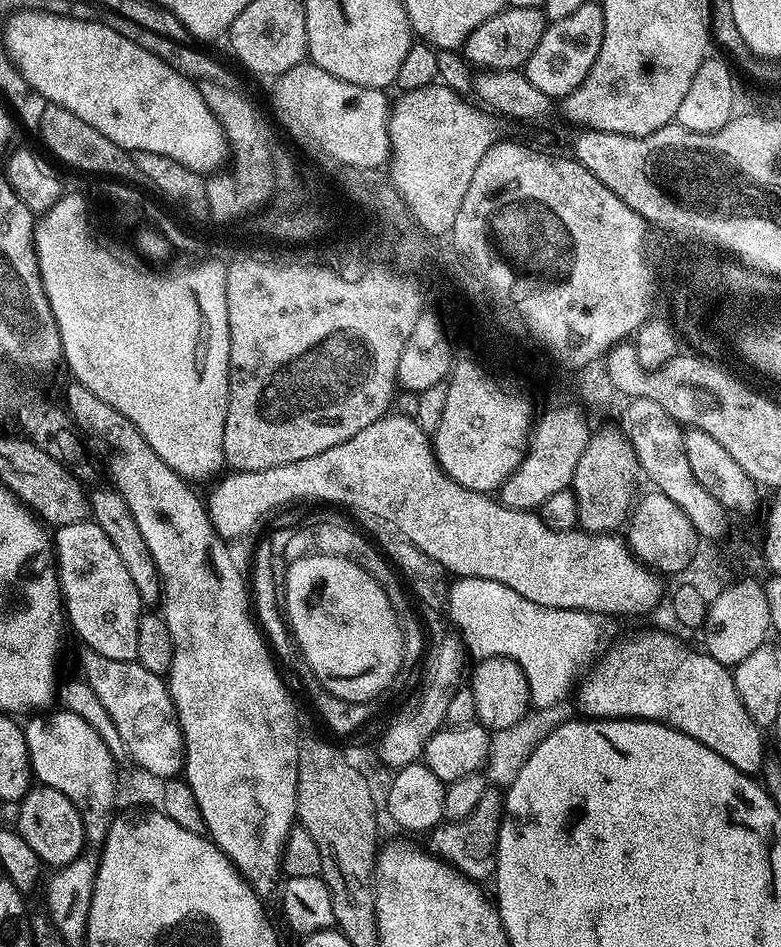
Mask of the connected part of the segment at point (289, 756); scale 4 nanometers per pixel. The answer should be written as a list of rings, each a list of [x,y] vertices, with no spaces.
[[[75,382],[69,384],[66,411],[71,416],[73,425],[90,441],[91,451],[93,448],[104,459],[104,464],[108,467],[108,476],[112,479],[111,487],[118,494],[122,494],[122,498],[126,498],[126,506],[130,506],[130,514],[134,514],[134,522],[138,522],[138,534],[142,534],[142,538],[154,558],[156,573],[160,576],[162,605],[164,604],[162,617],[173,642],[173,660],[171,666],[169,666],[166,681],[184,739],[183,779],[188,781],[190,790],[194,790],[194,799],[202,810],[202,818],[208,827],[207,835],[212,843],[217,844],[224,851],[228,861],[244,875],[245,880],[251,884],[252,889],[261,898],[268,898],[268,895],[272,892],[272,887],[276,884],[276,875],[278,877],[281,875],[284,844],[288,840],[288,834],[292,831],[296,820],[298,754],[300,753],[302,733],[300,733],[299,726],[296,725],[296,708],[292,705],[292,696],[288,693],[288,688],[284,685],[279,670],[276,669],[277,661],[270,651],[270,645],[250,611],[249,585],[246,583],[245,577],[244,580],[240,577],[240,572],[236,569],[231,554],[228,553],[229,545],[216,533],[216,527],[212,525],[212,520],[208,517],[208,509],[202,496],[199,496],[192,489],[195,487],[189,481],[178,475],[174,470],[170,470],[170,466],[166,466],[166,462],[162,462],[162,458],[158,458],[158,454],[154,454],[150,442],[146,442],[146,438],[142,438],[142,434],[136,429],[134,422],[130,422],[130,418],[126,418],[126,414],[118,414],[118,410],[114,410],[114,406],[110,406],[110,402],[102,402],[102,398],[98,398],[98,394],[94,394],[94,390],[86,390],[86,386]]]

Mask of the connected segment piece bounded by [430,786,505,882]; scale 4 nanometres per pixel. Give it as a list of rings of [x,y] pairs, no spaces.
[[[489,786],[482,794],[478,806],[465,820],[453,820],[437,827],[431,833],[431,847],[435,855],[445,859],[464,876],[477,882],[491,881],[496,875],[496,843],[500,833],[500,821],[504,818],[504,792],[499,787]]]

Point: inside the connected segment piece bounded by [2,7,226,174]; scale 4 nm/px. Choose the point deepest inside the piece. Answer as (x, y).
(124, 92)

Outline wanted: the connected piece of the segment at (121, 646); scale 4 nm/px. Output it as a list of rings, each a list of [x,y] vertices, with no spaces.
[[[91,518],[74,522],[70,526],[55,529],[54,547],[60,569],[60,587],[62,602],[66,607],[66,618],[71,631],[73,628],[80,635],[79,643],[108,659],[135,661],[138,654],[138,624],[142,615],[142,601],[138,586],[134,586],[118,550],[114,550],[114,542],[106,538],[106,530],[102,530],[102,526],[98,526]]]

